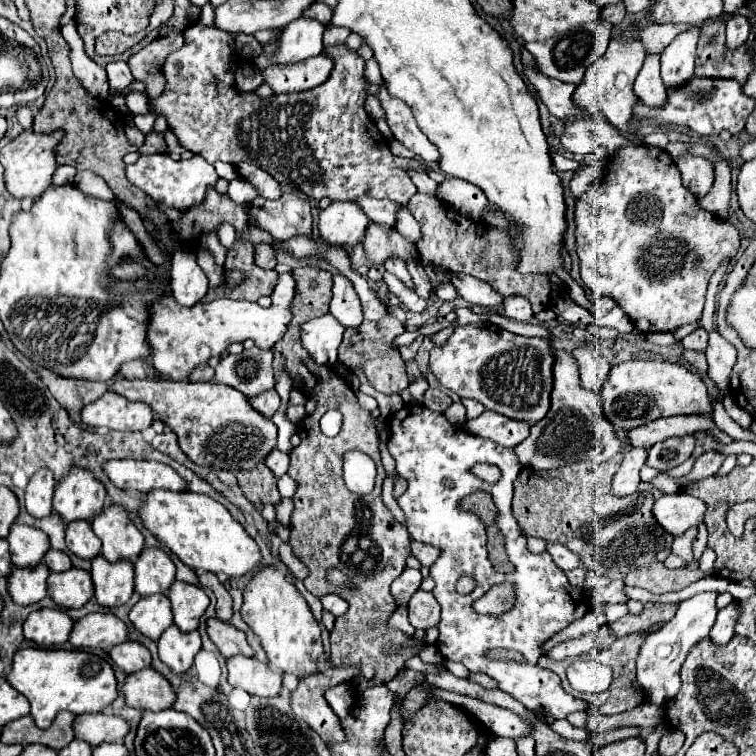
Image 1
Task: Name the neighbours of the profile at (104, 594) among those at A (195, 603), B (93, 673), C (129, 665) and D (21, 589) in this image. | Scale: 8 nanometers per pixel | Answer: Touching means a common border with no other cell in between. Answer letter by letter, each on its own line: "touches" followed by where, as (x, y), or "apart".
A: apart
B: apart
C: apart
D: apart

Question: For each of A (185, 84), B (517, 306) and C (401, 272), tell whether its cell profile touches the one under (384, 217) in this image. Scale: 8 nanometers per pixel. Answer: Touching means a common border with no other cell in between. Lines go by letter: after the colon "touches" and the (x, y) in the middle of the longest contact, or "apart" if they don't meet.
A: touches (377, 198)
B: apart
C: apart

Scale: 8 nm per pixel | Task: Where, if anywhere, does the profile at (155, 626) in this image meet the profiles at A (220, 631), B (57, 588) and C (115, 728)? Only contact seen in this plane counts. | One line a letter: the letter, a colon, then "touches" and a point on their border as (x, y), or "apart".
A: apart
B: apart
C: apart

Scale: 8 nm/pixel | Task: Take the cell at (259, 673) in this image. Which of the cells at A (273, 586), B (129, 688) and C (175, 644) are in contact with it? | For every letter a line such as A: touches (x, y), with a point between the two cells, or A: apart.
A: touches (274, 668)
B: apart
C: apart

